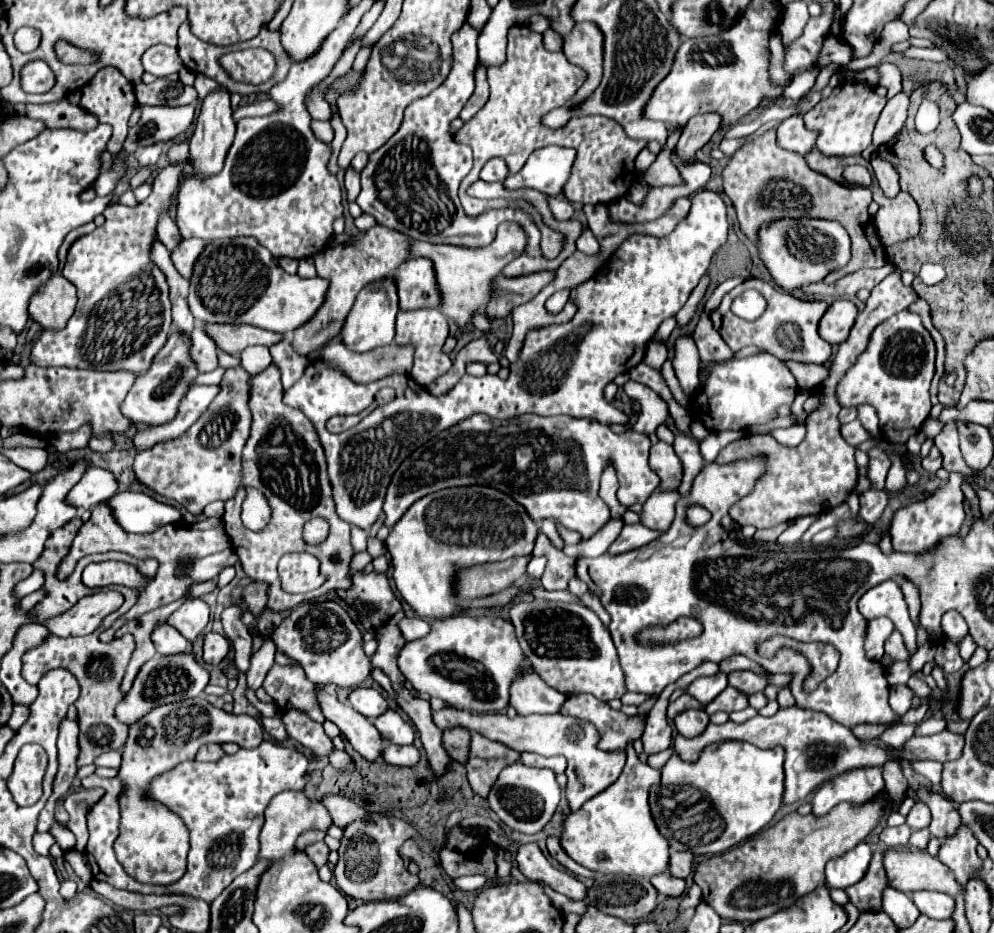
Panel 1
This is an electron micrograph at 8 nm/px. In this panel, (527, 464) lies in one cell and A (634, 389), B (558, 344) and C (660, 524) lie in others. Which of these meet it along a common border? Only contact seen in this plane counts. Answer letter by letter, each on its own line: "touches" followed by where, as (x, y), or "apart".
A: touches (638, 432)
B: touches (491, 418)
C: touches (649, 495)

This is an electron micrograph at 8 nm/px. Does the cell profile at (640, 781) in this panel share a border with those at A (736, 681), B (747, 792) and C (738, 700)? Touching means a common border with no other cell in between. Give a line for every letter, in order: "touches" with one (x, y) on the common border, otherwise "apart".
A: apart
B: touches (651, 813)
C: apart

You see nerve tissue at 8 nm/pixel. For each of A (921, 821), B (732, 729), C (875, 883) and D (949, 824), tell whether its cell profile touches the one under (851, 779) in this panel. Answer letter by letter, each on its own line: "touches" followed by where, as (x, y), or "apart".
A: apart
B: touches (844, 772)
C: apart
D: apart

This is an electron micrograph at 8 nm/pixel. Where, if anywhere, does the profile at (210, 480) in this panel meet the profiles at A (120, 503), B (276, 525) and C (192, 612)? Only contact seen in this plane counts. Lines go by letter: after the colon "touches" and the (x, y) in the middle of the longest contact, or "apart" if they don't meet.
A: touches (165, 500)
B: touches (246, 441)
C: apart

